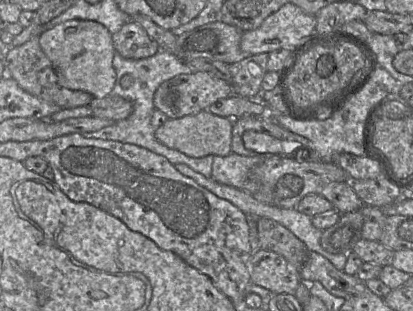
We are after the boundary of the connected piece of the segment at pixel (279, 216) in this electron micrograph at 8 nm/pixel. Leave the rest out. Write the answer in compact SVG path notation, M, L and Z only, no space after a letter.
M255 200L255 218L262 217L282 224L305 244L309 252L316 252L325 257L338 270L344 269L347 254L331 254L322 248L320 238L323 230L313 225L312 217L298 211L296 208L280 208Z

